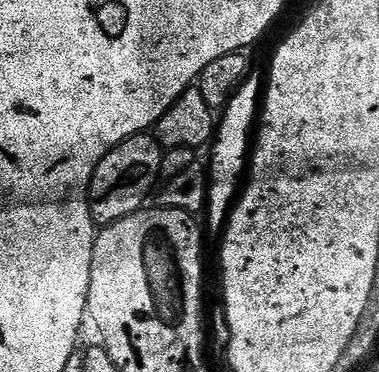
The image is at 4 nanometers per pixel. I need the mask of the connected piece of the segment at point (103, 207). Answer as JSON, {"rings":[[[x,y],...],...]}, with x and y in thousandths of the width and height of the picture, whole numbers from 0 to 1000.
{"rings":[[[398,358],[356,360],[311,387],[259,441],[232,508],[232,556],[243,594],[272,613],[359,573],[383,551],[412,478],[425,476],[422,444],[433,403]]]}

